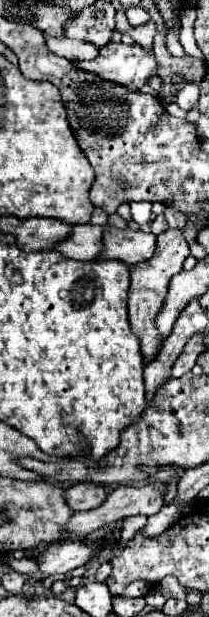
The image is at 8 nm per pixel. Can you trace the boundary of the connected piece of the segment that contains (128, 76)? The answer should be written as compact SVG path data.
M108 42L106 46L100 48L96 60L74 62L74 66L78 66L78 70L96 74L102 80L118 82L120 86L126 86L128 90L134 92L146 86L150 74L156 74L154 54L148 54L138 44L124 46L124 44Z

